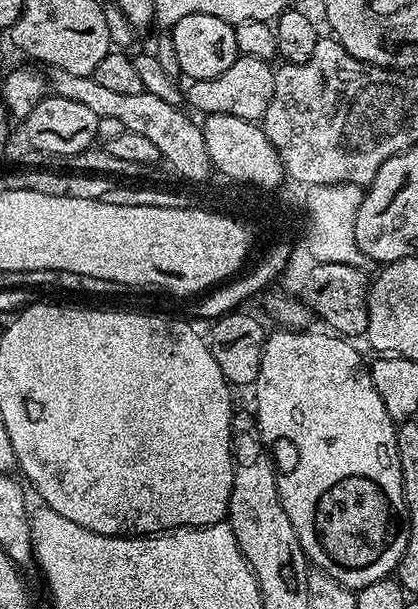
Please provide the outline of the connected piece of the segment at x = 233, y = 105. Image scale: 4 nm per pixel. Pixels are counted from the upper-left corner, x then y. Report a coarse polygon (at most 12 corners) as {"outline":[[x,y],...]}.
{"outline":[[239,55],[216,79],[190,81],[195,114],[258,123],[272,103],[271,62]]}

